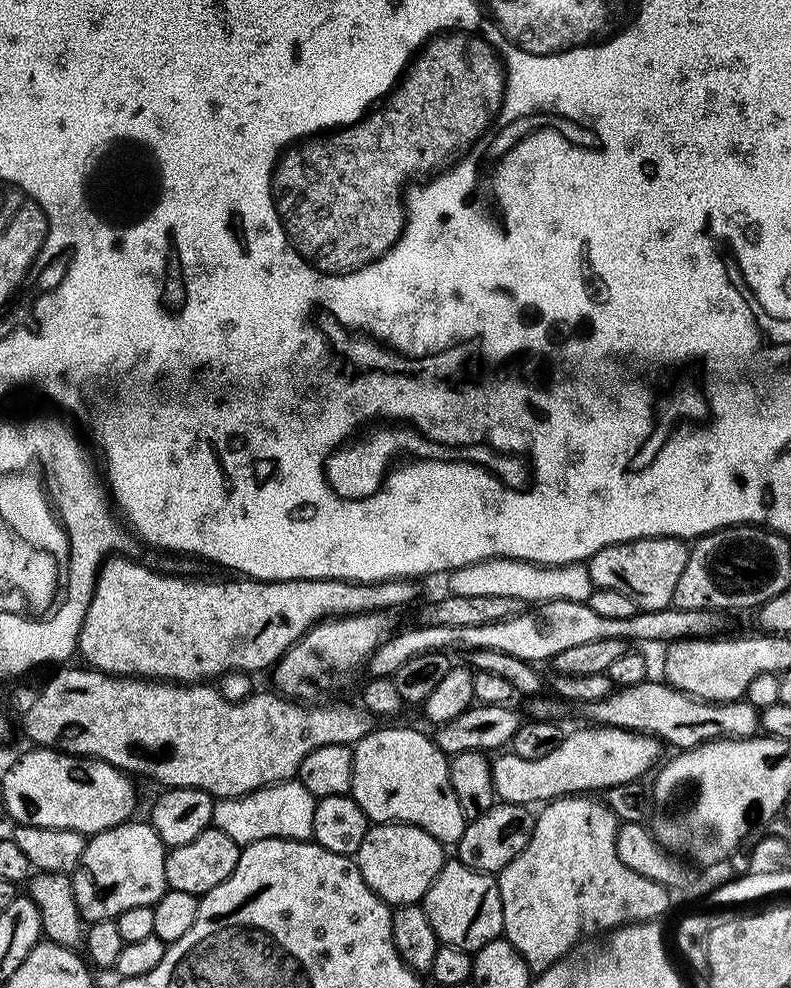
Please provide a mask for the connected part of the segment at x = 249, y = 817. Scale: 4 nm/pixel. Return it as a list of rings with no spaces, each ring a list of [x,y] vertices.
[[[299,780],[283,781],[245,796],[217,801],[213,825],[241,846],[271,839],[308,840],[312,837],[316,801]]]

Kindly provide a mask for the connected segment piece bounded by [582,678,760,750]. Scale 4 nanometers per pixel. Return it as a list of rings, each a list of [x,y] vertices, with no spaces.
[[[649,678],[638,686],[616,688],[607,698],[583,705],[582,712],[595,725],[624,728],[626,731],[654,736],[665,745],[673,744],[673,749],[676,750],[696,748],[711,740],[747,740],[748,737],[757,735],[760,728],[758,710],[743,699],[714,704],[697,700],[695,696],[679,692],[669,683],[657,680]]]

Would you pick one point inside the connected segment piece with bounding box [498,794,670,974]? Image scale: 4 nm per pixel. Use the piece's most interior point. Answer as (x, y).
(569, 882)

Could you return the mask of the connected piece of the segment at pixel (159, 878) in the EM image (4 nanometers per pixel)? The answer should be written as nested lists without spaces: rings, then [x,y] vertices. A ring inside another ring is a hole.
[[[133,818],[126,824],[119,824],[105,832],[97,832],[88,840],[86,850],[80,859],[80,865],[71,873],[74,894],[78,902],[80,917],[86,922],[110,920],[120,916],[134,906],[152,906],[169,891],[166,882],[166,849],[162,838],[152,829],[151,823],[144,824],[139,818]]]

